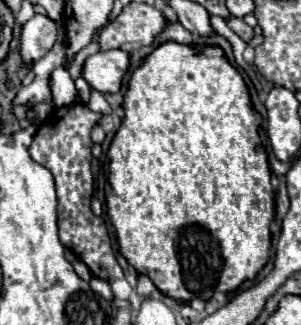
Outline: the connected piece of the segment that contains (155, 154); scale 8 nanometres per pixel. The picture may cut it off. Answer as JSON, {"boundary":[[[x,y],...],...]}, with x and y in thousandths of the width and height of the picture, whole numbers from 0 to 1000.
{"boundary":[[[551,129],[525,142],[478,197],[439,222],[425,283],[412,295],[412,369],[399,400],[385,406],[365,462],[359,462],[359,566],[365,585],[352,591],[352,652],[365,665],[372,695],[385,702],[385,738],[399,782],[452,825],[458,843],[492,849],[512,880],[558,917],[631,929],[638,917],[698,923],[711,898],[784,898],[804,868],[844,862],[857,837],[897,794],[897,683],[910,671],[910,585],[897,566],[897,517],[884,492],[884,468],[864,431],[864,351],[850,351],[831,326],[831,283],[804,240],[804,228],[751,185],[738,148],[711,142],[605,142],[585,129]]]}

